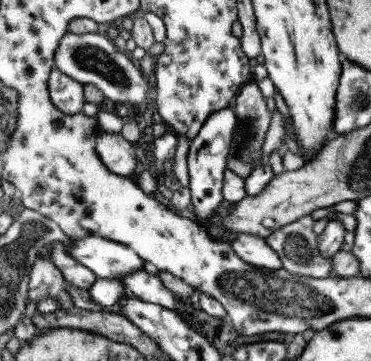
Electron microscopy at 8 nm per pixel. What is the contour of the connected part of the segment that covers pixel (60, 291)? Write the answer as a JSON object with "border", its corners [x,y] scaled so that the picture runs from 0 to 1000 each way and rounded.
{"border":[[[100,712],[92,731],[84,737],[84,751],[75,765],[78,792],[73,823],[92,839],[105,842],[124,823],[146,823],[164,837],[167,859],[191,859],[205,853],[197,848],[194,825],[183,814],[183,803],[173,803],[173,767],[164,748],[137,723],[135,715]]]}

